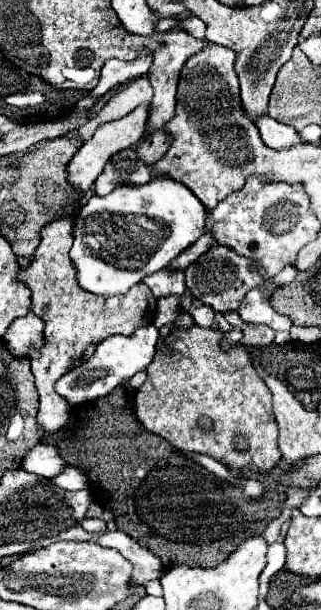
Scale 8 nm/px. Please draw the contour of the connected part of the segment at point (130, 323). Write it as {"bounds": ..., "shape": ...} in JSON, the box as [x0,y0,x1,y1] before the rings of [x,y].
{"bounds":[17,216,157,434],"shape":[[[61,216],[41,230],[41,242],[29,260],[27,266],[23,266],[17,274],[19,282],[25,282],[25,286],[31,290],[31,310],[45,320],[43,330],[43,346],[37,350],[29,350],[31,370],[35,376],[35,388],[39,392],[39,424],[43,426],[43,434],[57,432],[69,416],[69,402],[61,398],[55,392],[55,382],[77,364],[87,346],[99,344],[101,340],[123,334],[131,336],[137,328],[143,328],[153,322],[157,298],[153,292],[139,282],[129,294],[115,296],[115,298],[101,298],[95,294],[89,294],[87,290],[81,290],[75,280],[73,264],[69,262],[69,246],[73,244],[71,238],[73,230],[73,218]]]}

